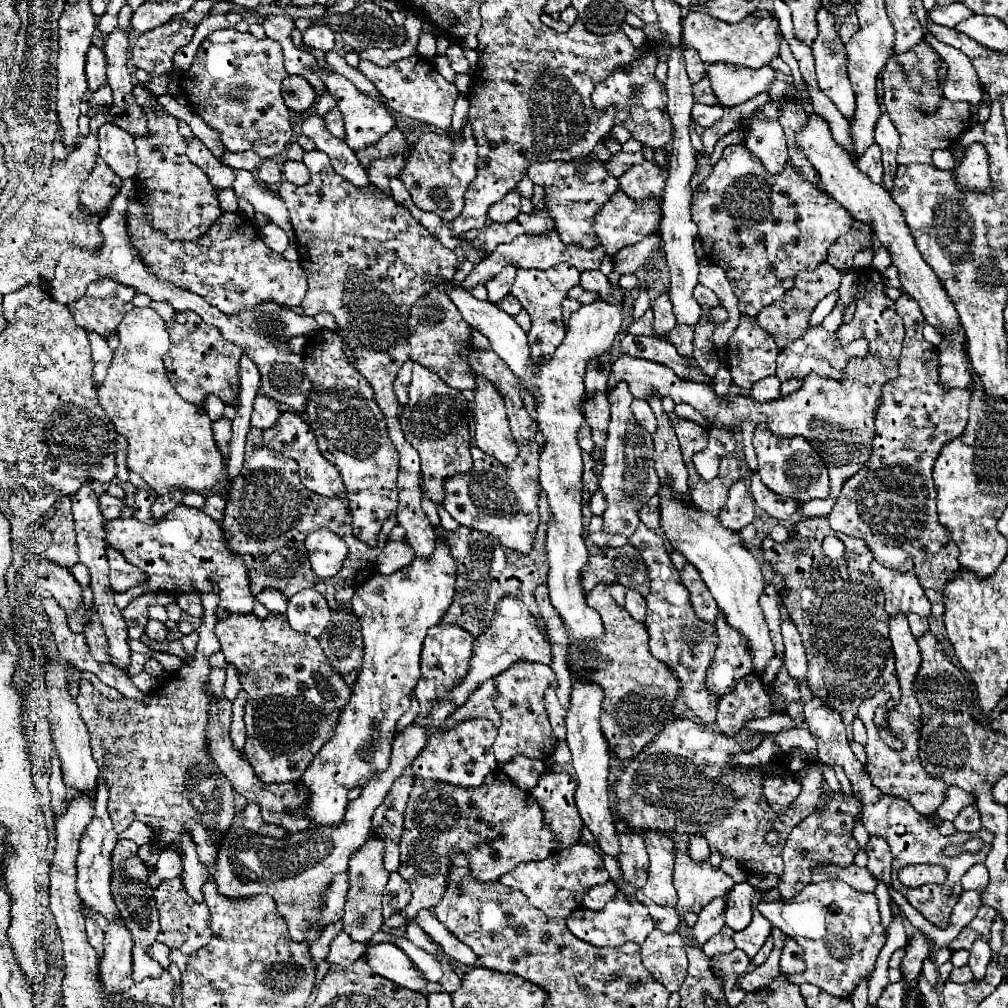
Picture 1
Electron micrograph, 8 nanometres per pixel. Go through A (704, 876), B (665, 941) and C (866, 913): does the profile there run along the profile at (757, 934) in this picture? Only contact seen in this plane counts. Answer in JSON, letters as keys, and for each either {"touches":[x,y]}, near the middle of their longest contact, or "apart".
{"A":"apart","B":"apart","C":{"touches":[763,914]}}

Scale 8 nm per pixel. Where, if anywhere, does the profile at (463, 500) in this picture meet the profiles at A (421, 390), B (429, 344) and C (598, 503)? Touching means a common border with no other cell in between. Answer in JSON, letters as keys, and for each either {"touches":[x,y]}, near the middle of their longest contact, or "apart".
{"A":{"touches":[457,473]},"B":{"touches":[468,350]},"C":"apart"}

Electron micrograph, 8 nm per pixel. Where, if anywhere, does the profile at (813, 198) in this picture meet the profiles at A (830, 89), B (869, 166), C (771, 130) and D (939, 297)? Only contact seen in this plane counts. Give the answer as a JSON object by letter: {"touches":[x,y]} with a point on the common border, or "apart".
{"A":"apart","B":"apart","C":{"touches":[760,161]},"D":{"touches":[840,204]}}

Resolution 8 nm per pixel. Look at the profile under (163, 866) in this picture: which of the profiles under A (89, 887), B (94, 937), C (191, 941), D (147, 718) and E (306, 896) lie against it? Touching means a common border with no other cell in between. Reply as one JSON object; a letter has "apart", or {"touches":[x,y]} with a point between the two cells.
{"A":"apart","B":"apart","C":{"touches":[167,878]},"D":{"touches":[170,849]},"E":{"touches":[182,866]}}

